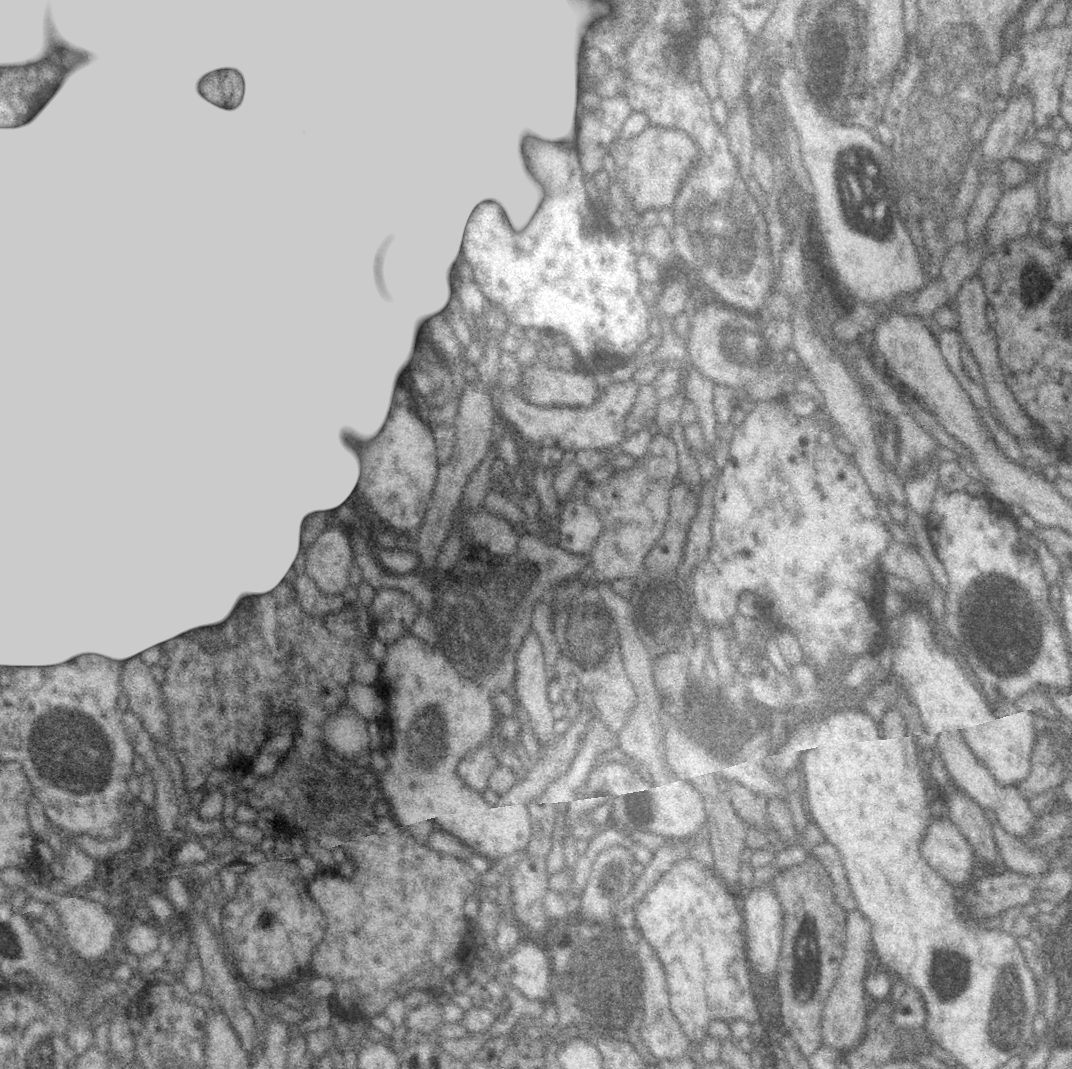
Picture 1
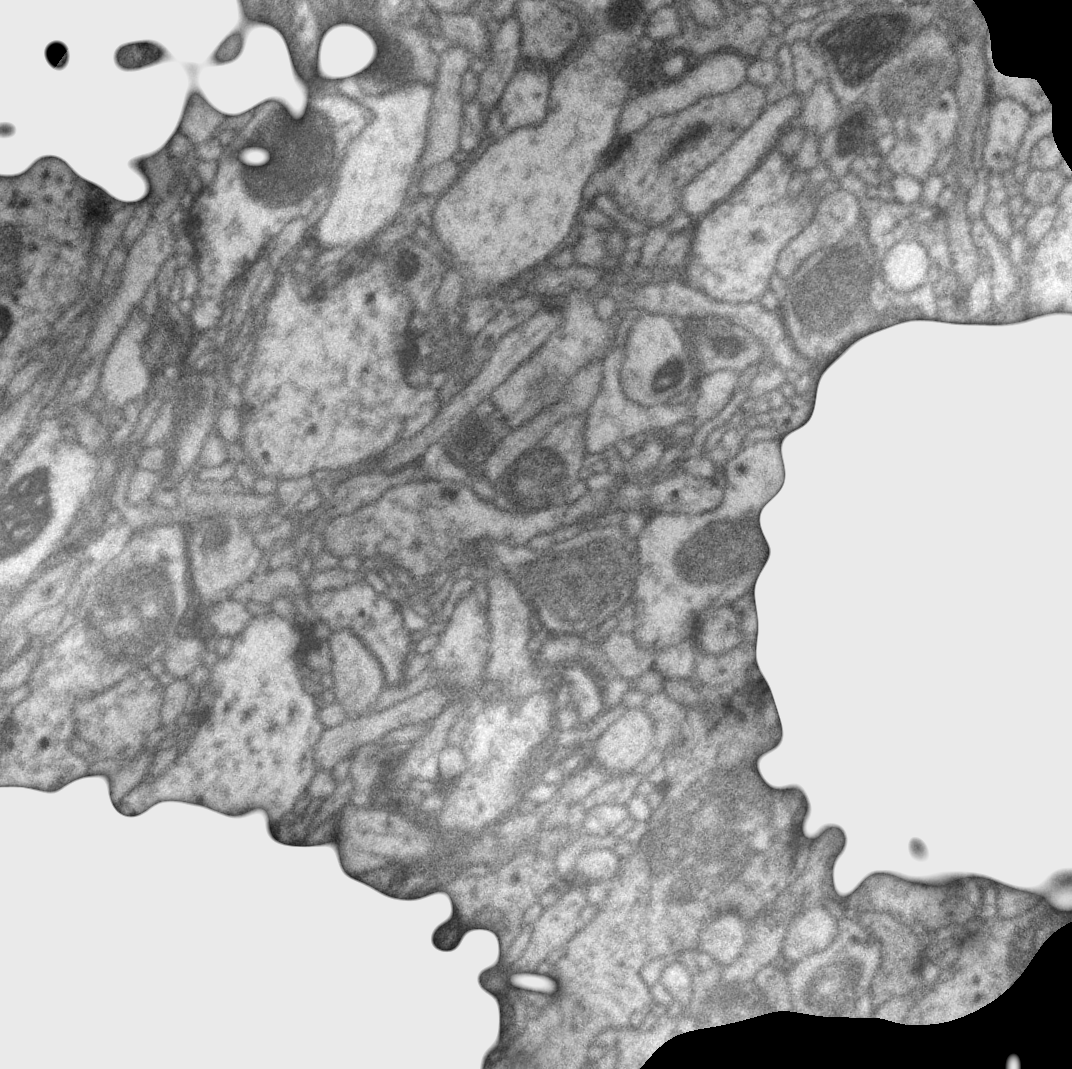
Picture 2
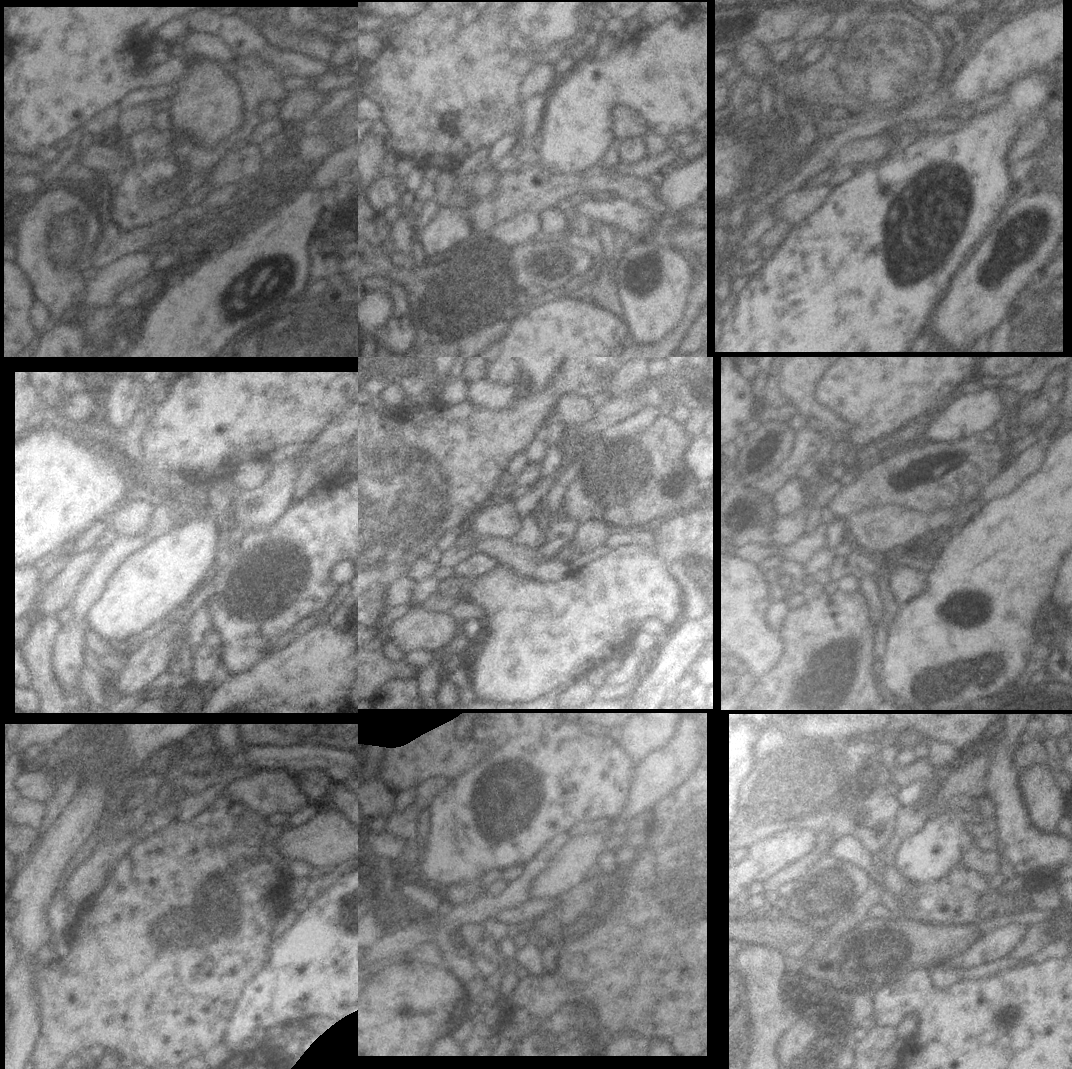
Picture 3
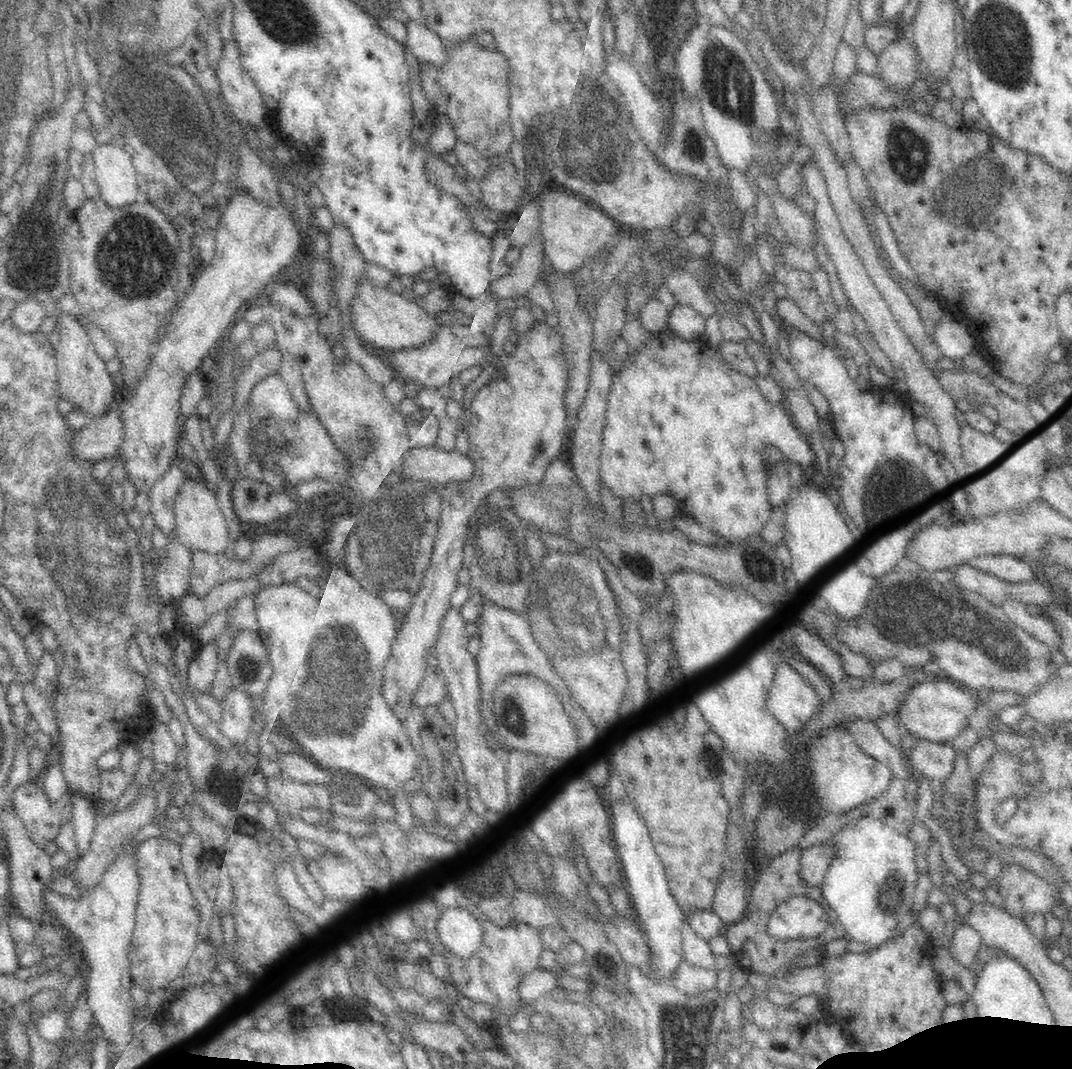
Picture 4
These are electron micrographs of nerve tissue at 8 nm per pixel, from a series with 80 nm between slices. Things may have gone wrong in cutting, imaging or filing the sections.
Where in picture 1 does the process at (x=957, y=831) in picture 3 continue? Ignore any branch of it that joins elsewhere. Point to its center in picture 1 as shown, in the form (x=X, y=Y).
(x=580, y=527)

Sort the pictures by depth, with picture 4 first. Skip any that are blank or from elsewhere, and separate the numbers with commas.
4, 2, 1, 3

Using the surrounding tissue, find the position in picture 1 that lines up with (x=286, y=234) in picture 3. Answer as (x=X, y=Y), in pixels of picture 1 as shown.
(x=822, y=138)

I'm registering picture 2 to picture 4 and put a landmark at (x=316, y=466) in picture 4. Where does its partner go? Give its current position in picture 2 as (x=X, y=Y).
(x=521, y=673)

